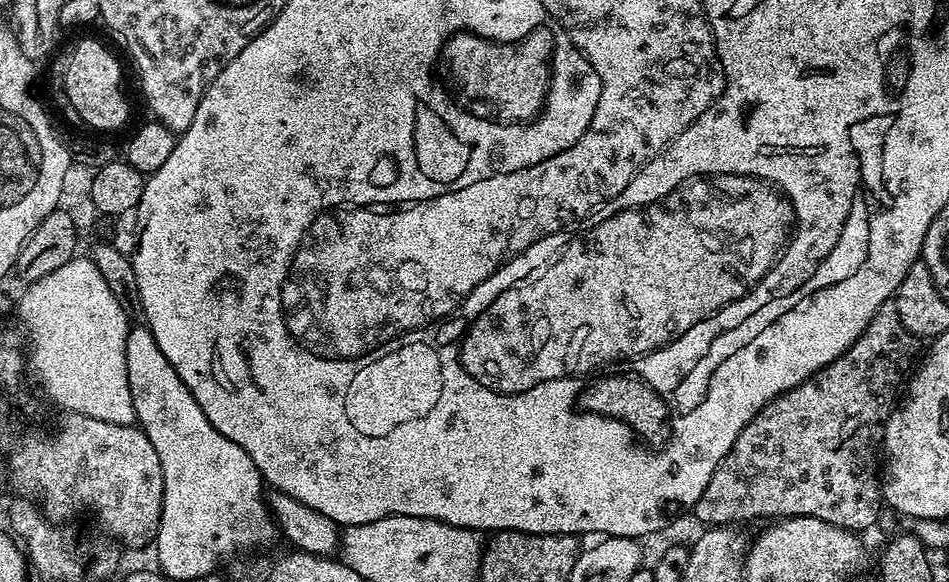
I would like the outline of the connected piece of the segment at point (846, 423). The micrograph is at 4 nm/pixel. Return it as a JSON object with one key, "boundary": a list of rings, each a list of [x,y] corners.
{"boundary":[[[889,302],[881,306],[874,314],[872,321],[866,326],[864,333],[842,355],[834,358],[834,362],[830,362],[825,368],[818,370],[798,386],[794,386],[790,391],[774,398],[744,427],[742,434],[738,434],[734,446],[730,446],[726,458],[722,458],[722,462],[714,470],[706,490],[702,490],[702,498],[698,498],[698,502],[694,506],[697,518],[704,523],[704,526],[736,526],[739,525],[739,520],[765,519],[764,521],[767,521],[769,518],[813,516],[822,522],[830,522],[839,528],[847,528],[850,532],[863,533],[863,528],[870,527],[879,518],[880,508],[882,509],[882,480],[878,475],[878,464],[876,468],[876,452],[878,456],[882,448],[884,426],[897,407],[902,385],[909,379],[910,373],[917,363],[916,344],[918,344],[917,337],[912,336],[910,330],[906,330],[906,326],[902,326],[902,318],[898,318],[895,303]]]}

